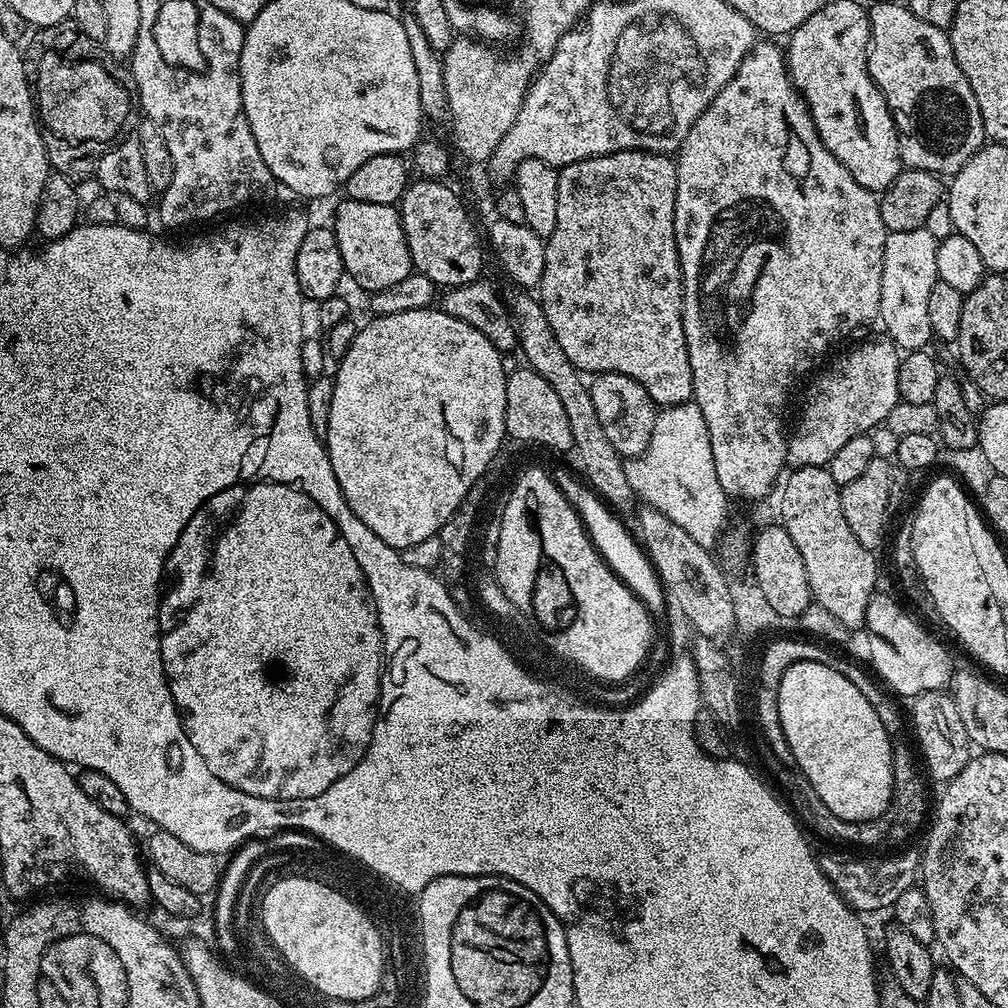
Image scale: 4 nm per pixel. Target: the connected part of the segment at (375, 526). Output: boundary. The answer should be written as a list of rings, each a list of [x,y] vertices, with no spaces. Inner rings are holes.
[[[433,306],[422,310],[406,310],[402,314],[386,314],[369,319],[369,324],[357,331],[354,342],[350,342],[350,350],[335,365],[334,402],[330,402],[330,422],[326,433],[326,447],[330,466],[334,466],[334,478],[338,478],[338,486],[354,514],[382,542],[397,550],[406,546],[414,546],[414,542],[423,542],[425,538],[437,535],[440,528],[447,524],[459,510],[459,504],[466,498],[469,490],[484,476],[491,466],[492,460],[502,448],[506,440],[506,382],[508,372],[504,368],[505,357],[486,338],[486,334],[478,334],[474,326],[466,326],[458,318],[441,312]]]

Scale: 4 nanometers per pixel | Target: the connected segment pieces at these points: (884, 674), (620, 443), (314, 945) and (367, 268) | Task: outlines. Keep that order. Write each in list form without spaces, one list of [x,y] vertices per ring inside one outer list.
[[[883,590],[872,595],[866,606],[863,627],[868,628],[868,656],[872,659],[873,666],[876,667],[875,675],[889,689],[892,687],[898,695],[915,698],[924,692],[939,692],[951,685],[954,663],[952,664],[951,658],[948,657],[947,650],[910,613],[904,612],[903,606],[894,597],[887,596]]]
[[[601,372],[595,377],[596,381],[591,381],[590,398],[594,402],[594,411],[598,413],[598,423],[602,425],[602,431],[606,433],[606,438],[610,438],[610,446],[622,458],[635,458],[641,456],[650,446],[650,434],[654,434],[654,422],[658,415],[658,405],[652,401],[650,394],[634,378],[626,374],[617,372]]]
[[[287,880],[281,888],[273,889],[271,898],[264,903],[263,916],[267,933],[274,938],[272,946],[310,989],[321,997],[334,999],[356,1001],[370,998],[376,988],[376,976],[380,976],[380,940],[376,940],[376,932],[368,928],[368,920],[364,920],[348,900],[340,900],[336,892],[320,888],[320,884],[308,884],[308,880]]]
[[[341,199],[336,208],[336,224],[334,231],[338,238],[338,250],[342,254],[345,273],[360,288],[365,288],[365,293],[371,294],[378,290],[386,290],[386,286],[394,286],[402,282],[414,271],[410,250],[406,246],[406,234],[402,230],[399,211],[393,205],[379,204],[378,202],[358,202],[357,200]]]

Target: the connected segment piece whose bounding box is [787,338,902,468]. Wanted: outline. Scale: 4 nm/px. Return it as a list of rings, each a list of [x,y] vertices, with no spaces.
[[[887,338],[872,340],[869,344],[860,344],[849,350],[845,356],[840,356],[829,368],[824,368],[816,376],[816,381],[808,388],[808,401],[804,404],[804,413],[796,424],[796,429],[790,432],[788,440],[787,463],[792,468],[806,466],[827,466],[830,458],[838,454],[838,449],[850,438],[863,436],[872,429],[883,425],[887,421],[890,410],[899,404],[898,370],[900,369],[901,353],[895,344]]]

